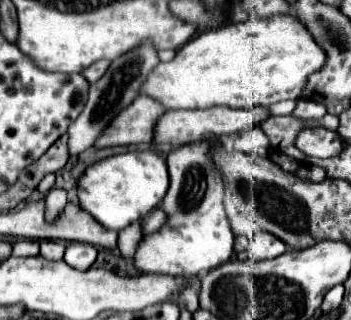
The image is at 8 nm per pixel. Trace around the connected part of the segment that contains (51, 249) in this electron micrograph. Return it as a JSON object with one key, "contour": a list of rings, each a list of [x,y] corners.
{"contour":[[[40,241],[40,255],[46,259],[63,259],[64,245],[56,243],[56,241]]]}

